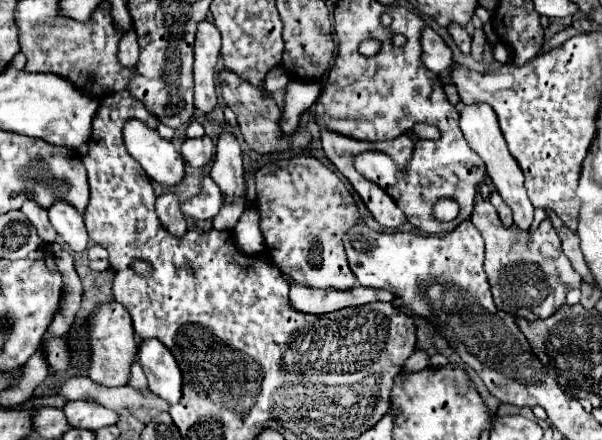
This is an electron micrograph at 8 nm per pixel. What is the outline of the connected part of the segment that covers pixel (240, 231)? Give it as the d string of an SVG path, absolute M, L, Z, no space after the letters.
M249 202L245 206L245 212L241 214L241 220L237 222L235 230L235 244L241 252L245 252L247 256L253 254L261 254L265 250L263 244L263 234L259 228L259 212L257 212L257 202Z

